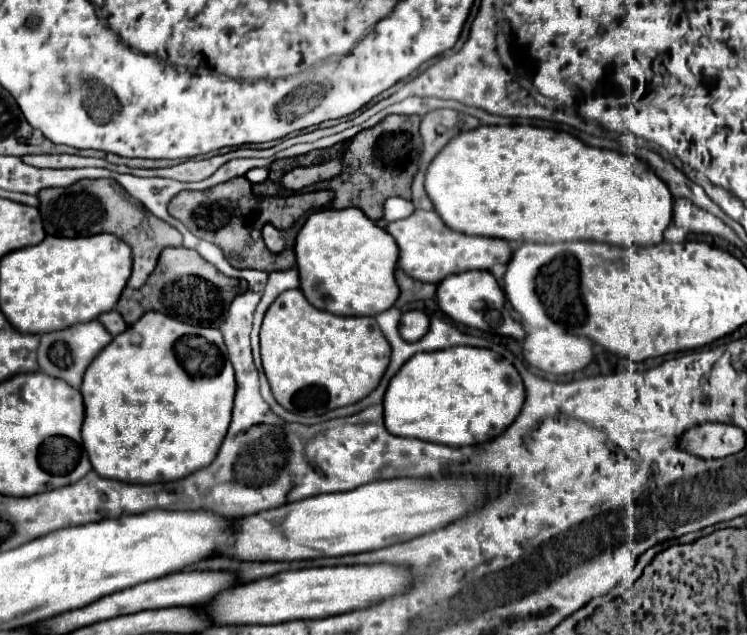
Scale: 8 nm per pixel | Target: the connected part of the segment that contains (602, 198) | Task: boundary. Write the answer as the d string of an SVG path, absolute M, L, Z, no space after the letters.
M482 125L474 131L460 133L430 163L426 193L444 223L460 233L536 243L574 239L594 239L626 247L662 243L664 231L672 223L674 207L668 185L638 157L584 145L566 131L530 125Z

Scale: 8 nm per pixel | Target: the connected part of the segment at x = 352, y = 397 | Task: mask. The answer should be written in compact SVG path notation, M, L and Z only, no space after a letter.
M300 289L284 291L266 311L260 329L260 351L262 367L276 401L284 409L304 417L324 415L326 411L352 405L368 397L378 387L390 363L390 345L374 317L338 317L328 311L320 311L308 303Z

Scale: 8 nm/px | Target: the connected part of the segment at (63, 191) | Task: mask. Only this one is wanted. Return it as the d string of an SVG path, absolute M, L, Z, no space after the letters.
M82 179L70 187L58 189L42 189L38 193L40 199L40 215L44 223L44 231L56 237L86 237L98 233L112 233L132 249L132 275L128 287L138 289L144 285L148 275L154 271L158 255L166 247L180 247L182 235L178 229L152 217L140 201L128 197L114 179Z

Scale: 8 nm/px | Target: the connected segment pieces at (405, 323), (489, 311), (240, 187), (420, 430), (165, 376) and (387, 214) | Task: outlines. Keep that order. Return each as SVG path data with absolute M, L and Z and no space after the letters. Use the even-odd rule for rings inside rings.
M406 311L402 313L402 321L400 321L400 335L404 341L418 341L424 337L424 333L428 331L428 315L422 311Z
M468 271L468 273L456 273L452 277L446 277L438 285L438 305L440 309L452 317L458 323L472 325L478 329L488 329L490 333L514 337L514 339L524 339L526 331L522 323L514 321L510 313L504 309L504 291L500 289L498 281L490 271Z
M236 177L226 183L216 185L210 191L182 191L178 193L168 211L174 219L182 221L198 239L206 239L224 251L226 261L238 269L258 269L258 271L286 271L296 267L296 257L292 249L282 253L270 253L260 239L260 231L266 223L276 229L290 229L304 213L310 209L326 209L334 199L334 191L310 191L296 193L290 197L254 197L250 181L246 177Z
M462 345L410 357L386 389L384 421L392 435L448 447L480 445L492 441L516 421L524 399L522 377L508 359L492 349Z
M148 311L130 329L116 335L112 343L106 345L102 353L92 361L92 365L88 365L84 381L80 385L80 393L84 399L82 441L88 451L90 463L100 477L124 483L164 483L182 479L198 471L200 467L212 463L226 437L232 419L236 379L232 365L230 363L224 365L226 361L224 349L218 349L206 337L214 339L214 343L224 343L222 333L218 329L194 327L176 321L172 317L166 317L158 311ZM146 315L152 317L150 323L144 321ZM132 335L140 335L142 341L134 345L130 341ZM184 369L188 369L188 373L214 377L190 377Z
M390 197L384 205L384 219L386 221L396 221L396 219L404 219L408 215L414 213L414 205L400 197Z

